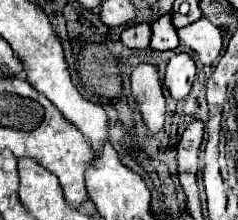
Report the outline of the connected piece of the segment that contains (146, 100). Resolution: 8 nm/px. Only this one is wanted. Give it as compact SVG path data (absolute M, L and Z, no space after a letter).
M149 62L139 64L131 72L131 90L141 108L149 132L159 132L165 120L165 96L157 68Z

